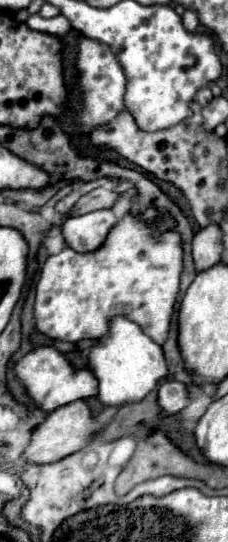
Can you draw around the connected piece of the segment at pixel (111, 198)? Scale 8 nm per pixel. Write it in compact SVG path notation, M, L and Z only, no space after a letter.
M96 188L92 190L90 194L82 196L62 218L68 220L70 216L82 216L82 214L88 214L88 212L94 212L94 210L102 210L102 208L112 208L112 204L116 202L116 194L108 188Z

